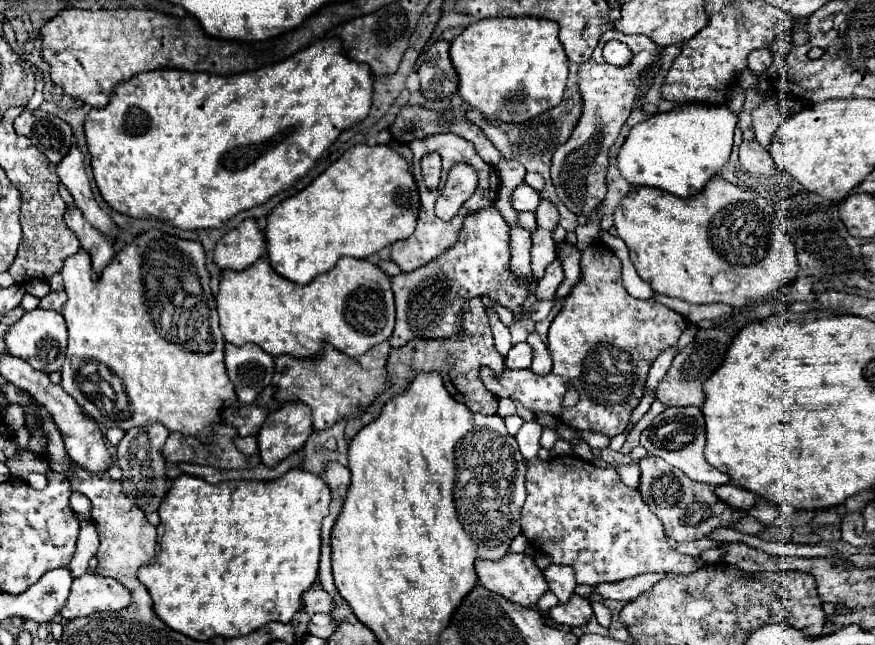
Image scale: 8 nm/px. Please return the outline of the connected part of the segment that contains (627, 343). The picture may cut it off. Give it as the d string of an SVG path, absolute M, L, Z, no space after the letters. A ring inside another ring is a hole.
M594 242L588 248L584 248L580 252L580 268L582 268L582 278L572 288L572 292L564 298L562 310L552 320L552 326L548 330L548 352L554 362L552 372L546 376L538 376L532 370L504 370L500 378L496 380L490 368L482 367L480 376L486 388L498 398L506 396L506 398L518 400L530 412L548 412L556 418L562 418L566 424L570 424L572 428L580 432L592 430L598 434L616 436L626 430L628 418L644 394L644 382L646 382L652 362L660 356L662 350L678 342L678 338L682 336L688 324L682 314L662 306L656 300L632 298L622 284L622 276L620 276L622 264L618 256L614 256L614 252L606 248L606 244ZM568 382L572 382L580 394L578 404L572 408L564 408L562 404Z

